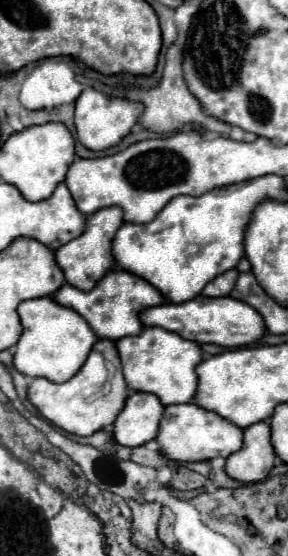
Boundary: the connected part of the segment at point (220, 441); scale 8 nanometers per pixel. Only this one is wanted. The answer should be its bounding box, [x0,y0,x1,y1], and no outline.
[156,402,242,462]

